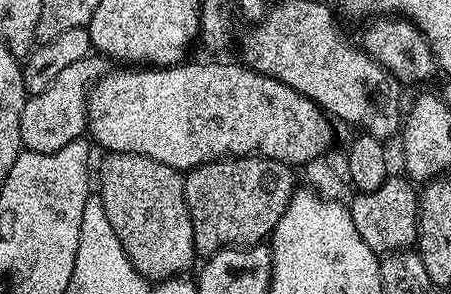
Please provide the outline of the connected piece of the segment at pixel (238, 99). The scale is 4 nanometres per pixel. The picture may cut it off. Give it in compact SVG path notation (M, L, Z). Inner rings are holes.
M185 61L175 67L159 69L109 70L107 75L92 84L88 92L86 131L91 142L104 147L105 152L117 151L150 157L181 173L187 173L203 163L212 163L215 159L242 155L259 154L263 159L289 165L319 160L334 143L333 124L329 116L312 99L290 89L282 81L237 63Z

